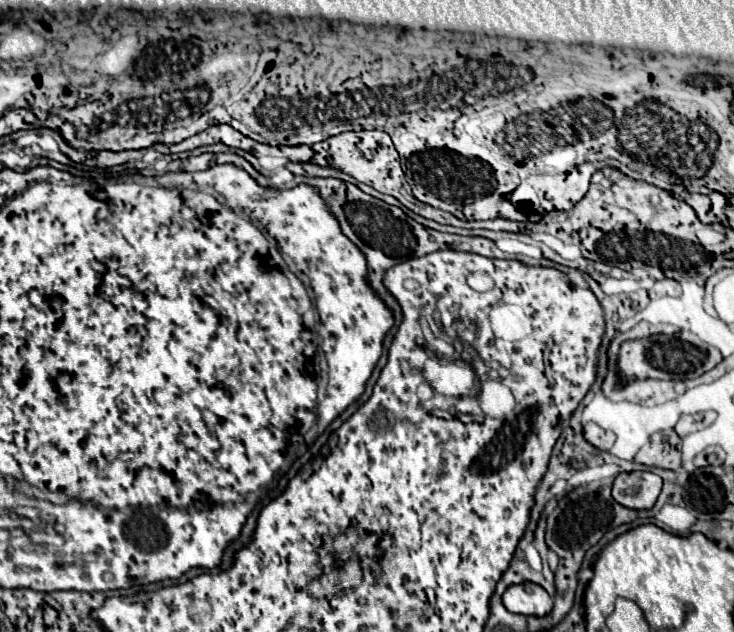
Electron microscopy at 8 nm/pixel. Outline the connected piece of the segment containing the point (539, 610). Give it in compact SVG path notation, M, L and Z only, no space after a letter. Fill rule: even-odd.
M523 582L523 584L511 584L503 592L503 606L509 612L523 616L545 616L551 612L553 600L539 584Z

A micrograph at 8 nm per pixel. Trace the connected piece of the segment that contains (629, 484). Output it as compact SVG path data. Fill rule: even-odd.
M623 472L613 482L613 498L633 510L653 508L661 492L661 476L653 472Z

